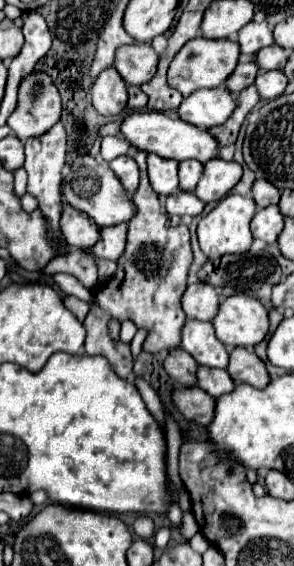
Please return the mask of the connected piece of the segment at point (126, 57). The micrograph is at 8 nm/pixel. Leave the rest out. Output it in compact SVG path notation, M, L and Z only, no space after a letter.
M131 44L117 50L115 68L129 86L141 86L149 82L157 72L159 56L153 52L149 44Z

